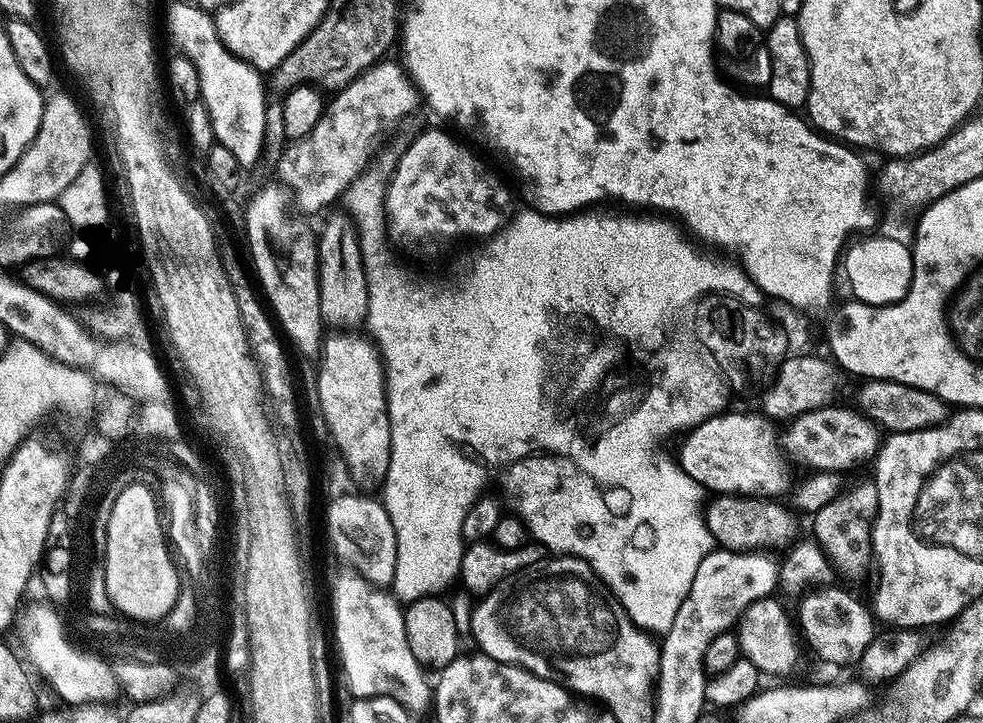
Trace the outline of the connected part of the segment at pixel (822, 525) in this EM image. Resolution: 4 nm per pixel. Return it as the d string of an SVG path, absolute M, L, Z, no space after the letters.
M875 479L860 480L853 488L845 487L832 502L826 503L814 515L812 528L817 544L827 553L835 569L844 576L860 576L873 561L872 524L878 510L878 490Z

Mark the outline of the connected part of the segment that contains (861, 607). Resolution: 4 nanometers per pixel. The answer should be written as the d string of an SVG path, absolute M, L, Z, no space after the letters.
M817 587L799 601L801 604L798 628L806 644L808 639L809 646L828 663L855 665L862 658L866 646L870 646L870 642L877 635L878 628L865 601L863 604L862 601L855 600L850 593L832 587Z

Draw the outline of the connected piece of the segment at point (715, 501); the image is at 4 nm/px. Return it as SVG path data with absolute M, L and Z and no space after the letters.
M716 494L711 499L707 501L708 508L703 509L704 526L710 530L713 541L721 549L730 552L783 549L797 539L797 517L787 507L776 504L775 499L739 494Z

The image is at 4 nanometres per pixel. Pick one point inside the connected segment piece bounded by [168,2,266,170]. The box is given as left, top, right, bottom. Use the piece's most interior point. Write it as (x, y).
(230, 88)

